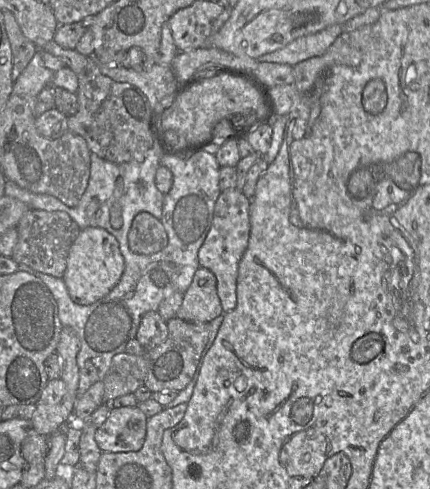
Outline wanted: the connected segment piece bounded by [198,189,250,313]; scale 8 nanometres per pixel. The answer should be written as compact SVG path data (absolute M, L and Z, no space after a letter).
M229 189L221 192L215 203L211 228L198 251L200 266L210 270L216 277L217 294L224 313L237 305L238 267L250 237L249 208L250 199L242 191Z

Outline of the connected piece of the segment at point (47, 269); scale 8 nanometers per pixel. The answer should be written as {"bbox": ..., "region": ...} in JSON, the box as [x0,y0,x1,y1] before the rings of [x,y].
{"bbox":[11,209,81,278],"region":[[[29,209],[20,219],[16,229],[18,242],[11,258],[18,264],[63,278],[67,268],[69,250],[81,231],[78,224],[66,212]]]}

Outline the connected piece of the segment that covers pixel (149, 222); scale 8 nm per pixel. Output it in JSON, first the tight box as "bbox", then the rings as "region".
{"bbox":[128,212,168,255],"region":[[[140,212],[133,219],[128,243],[132,252],[151,255],[166,247],[168,236],[159,219],[148,212]]]}

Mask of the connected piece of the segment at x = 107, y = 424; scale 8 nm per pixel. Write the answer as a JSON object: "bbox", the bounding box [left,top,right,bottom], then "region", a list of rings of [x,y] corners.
{"bbox":[95,406,147,452],"region":[[[138,406],[111,408],[106,421],[95,432],[95,441],[102,452],[139,451],[145,441],[147,419]]]}

